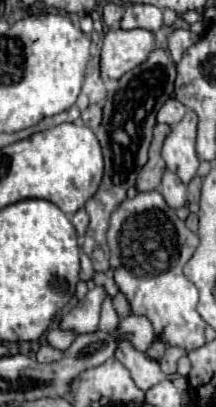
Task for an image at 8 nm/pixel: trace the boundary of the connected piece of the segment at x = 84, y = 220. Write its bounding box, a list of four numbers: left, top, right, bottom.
[70,209,88,237]

